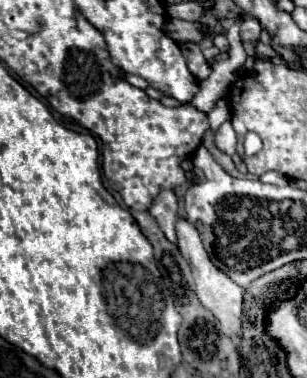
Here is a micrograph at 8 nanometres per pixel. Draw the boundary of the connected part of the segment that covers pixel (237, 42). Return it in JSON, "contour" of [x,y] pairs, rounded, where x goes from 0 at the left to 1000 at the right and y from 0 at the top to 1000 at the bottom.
{"contour":[[[782,58],[756,66],[733,93],[749,114],[746,153],[733,164],[700,164],[687,175],[694,196],[648,222],[642,254],[622,265],[622,275],[655,296],[687,296],[707,280],[707,270],[739,254],[765,217],[765,190],[805,159],[805,143],[785,116]]]}

